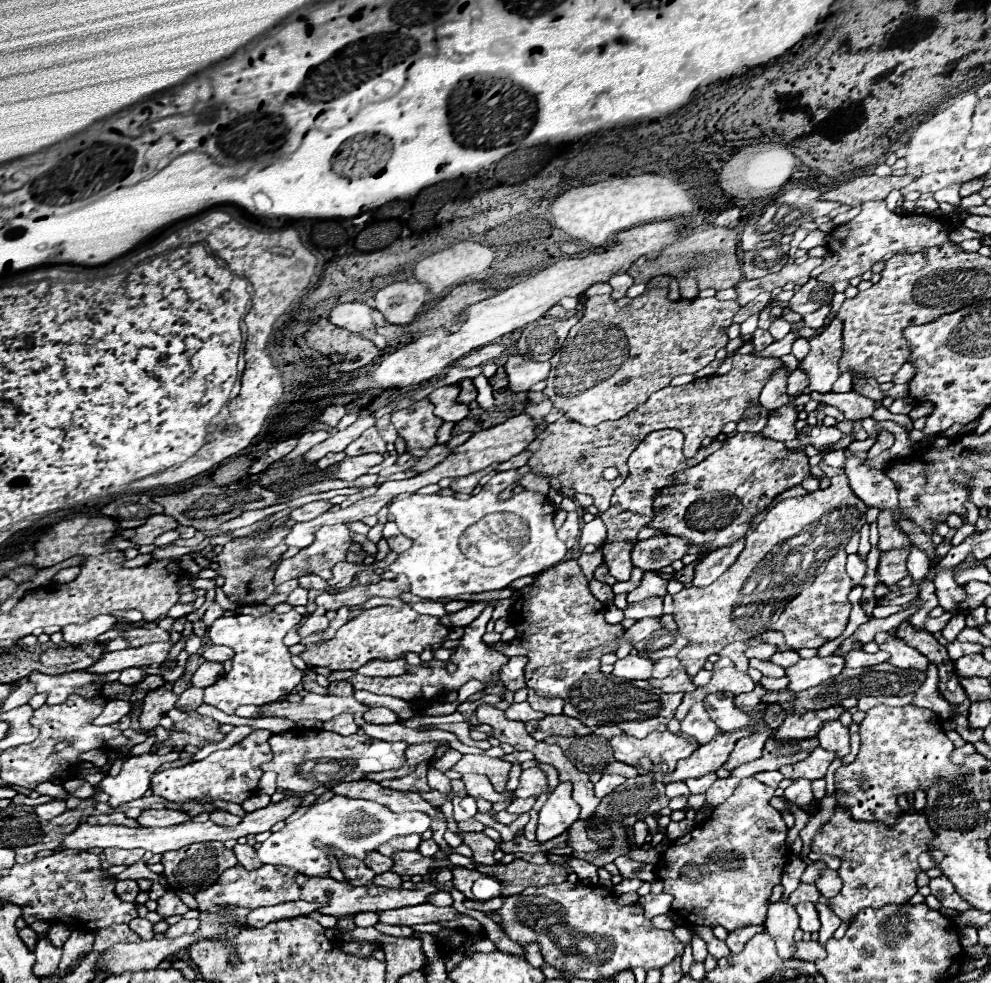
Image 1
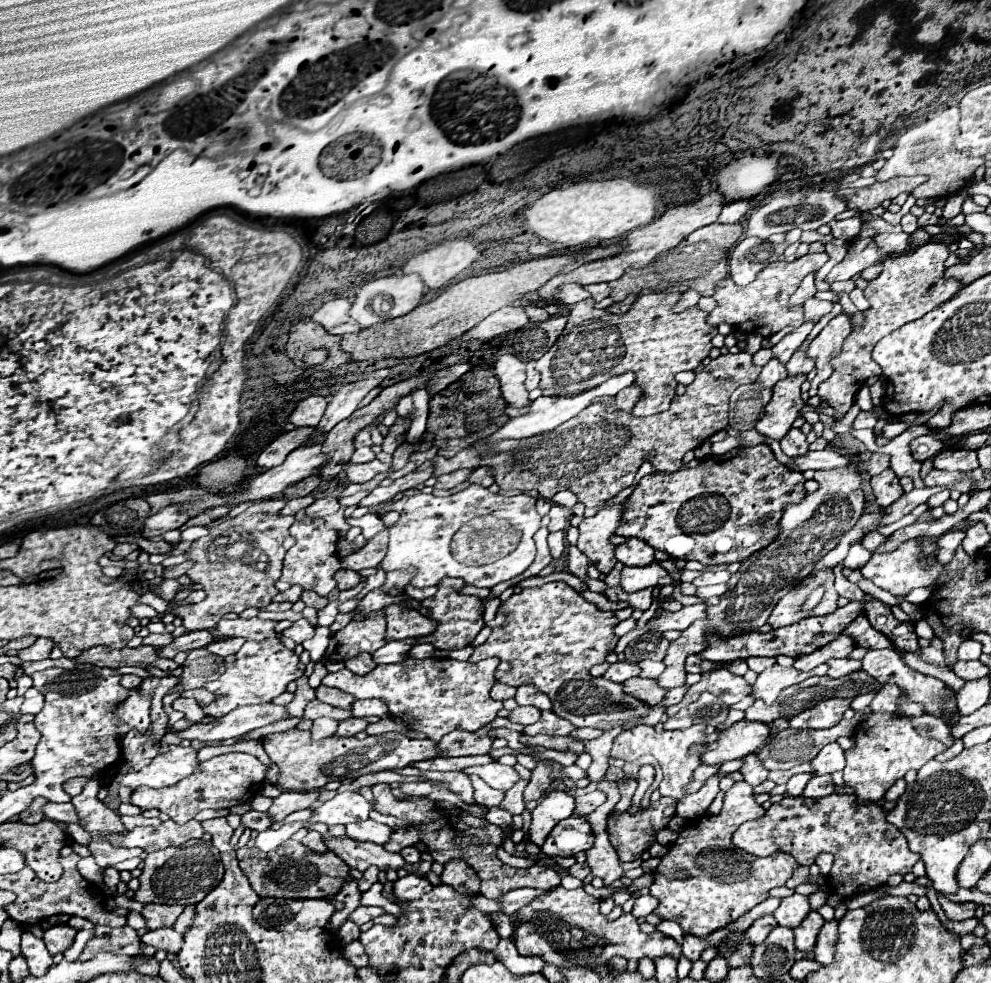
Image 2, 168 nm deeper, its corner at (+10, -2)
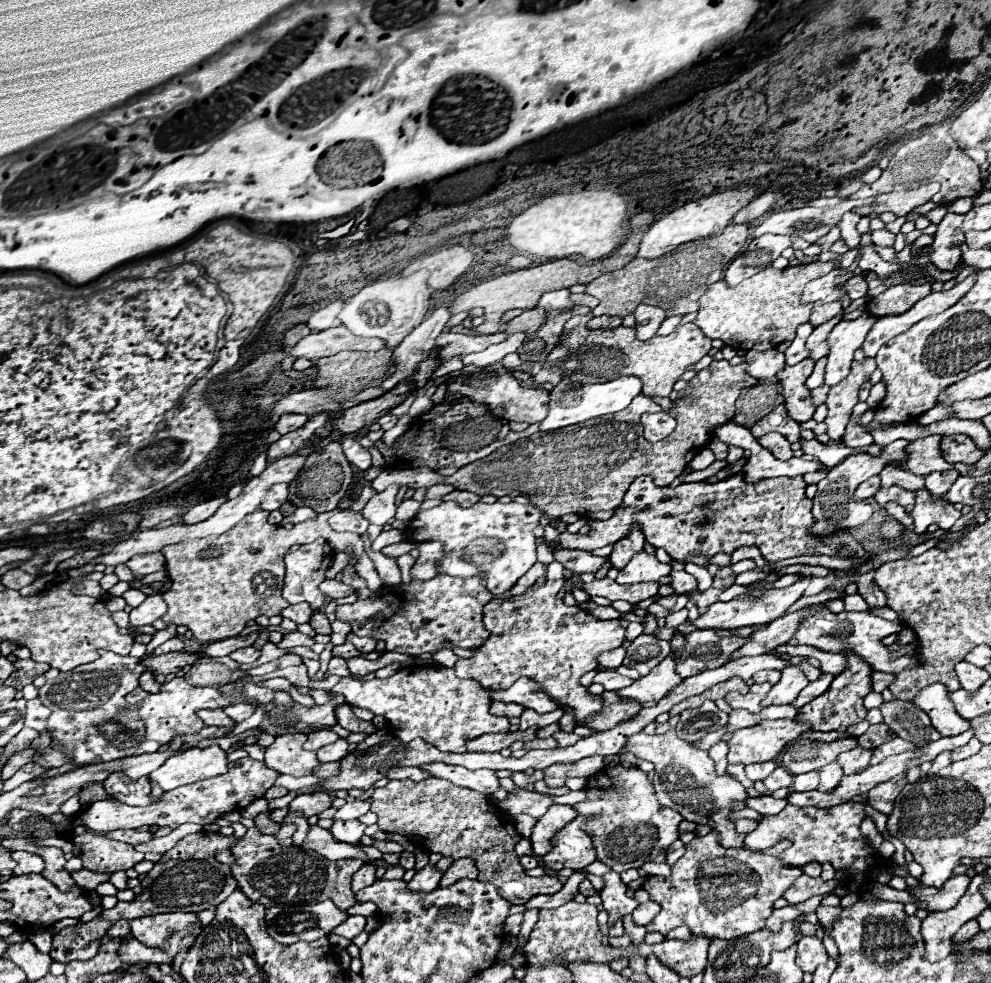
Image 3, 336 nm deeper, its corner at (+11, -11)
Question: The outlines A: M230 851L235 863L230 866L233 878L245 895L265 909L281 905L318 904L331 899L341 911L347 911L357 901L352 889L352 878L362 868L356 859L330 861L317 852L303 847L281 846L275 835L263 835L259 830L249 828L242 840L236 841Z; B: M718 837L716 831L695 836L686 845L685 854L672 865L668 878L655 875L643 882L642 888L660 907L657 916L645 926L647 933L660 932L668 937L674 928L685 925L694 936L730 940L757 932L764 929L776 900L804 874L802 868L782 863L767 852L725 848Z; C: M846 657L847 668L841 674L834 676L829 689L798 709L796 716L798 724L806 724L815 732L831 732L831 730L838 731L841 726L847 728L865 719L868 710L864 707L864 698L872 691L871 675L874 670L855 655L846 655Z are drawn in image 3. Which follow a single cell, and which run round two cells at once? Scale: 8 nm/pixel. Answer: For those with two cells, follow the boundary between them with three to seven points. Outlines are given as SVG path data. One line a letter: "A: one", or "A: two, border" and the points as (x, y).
A: one
B: one
C: one

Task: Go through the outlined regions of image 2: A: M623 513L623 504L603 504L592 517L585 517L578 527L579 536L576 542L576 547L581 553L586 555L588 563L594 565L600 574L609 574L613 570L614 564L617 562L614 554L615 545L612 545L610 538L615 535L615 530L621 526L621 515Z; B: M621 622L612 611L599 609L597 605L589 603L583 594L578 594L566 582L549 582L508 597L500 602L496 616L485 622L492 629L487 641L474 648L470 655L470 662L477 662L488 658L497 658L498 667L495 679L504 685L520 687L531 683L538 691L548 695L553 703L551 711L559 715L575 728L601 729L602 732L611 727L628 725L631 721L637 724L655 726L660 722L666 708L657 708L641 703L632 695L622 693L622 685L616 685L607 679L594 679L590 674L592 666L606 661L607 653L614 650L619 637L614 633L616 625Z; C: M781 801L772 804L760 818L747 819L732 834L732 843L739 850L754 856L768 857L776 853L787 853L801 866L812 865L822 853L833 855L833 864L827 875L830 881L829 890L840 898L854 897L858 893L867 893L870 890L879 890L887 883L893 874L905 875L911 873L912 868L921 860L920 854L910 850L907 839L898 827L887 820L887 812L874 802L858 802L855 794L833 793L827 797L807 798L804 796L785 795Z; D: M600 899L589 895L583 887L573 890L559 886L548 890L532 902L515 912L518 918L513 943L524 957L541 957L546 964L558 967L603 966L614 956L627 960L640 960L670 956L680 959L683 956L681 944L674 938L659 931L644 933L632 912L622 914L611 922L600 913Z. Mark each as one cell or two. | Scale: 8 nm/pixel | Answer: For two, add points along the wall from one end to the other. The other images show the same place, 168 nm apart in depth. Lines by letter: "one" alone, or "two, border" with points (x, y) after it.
A: one
B: one
C: one
D: one

